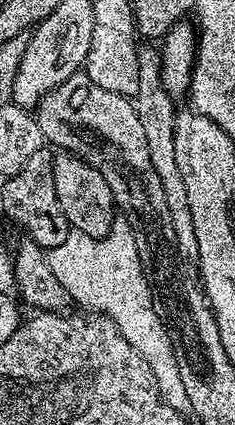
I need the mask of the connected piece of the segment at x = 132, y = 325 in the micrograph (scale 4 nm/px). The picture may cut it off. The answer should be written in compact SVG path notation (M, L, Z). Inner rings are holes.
M123 217L113 220L113 225L102 239L92 239L83 233L70 230L63 245L52 248L47 255L47 269L55 273L59 285L67 289L74 304L89 307L94 312L109 316L112 323L123 333L127 345L151 365L155 373L155 385L161 388L161 395L169 393L169 381L173 381L173 366L176 365L175 349L167 329L155 313L149 286L133 244L129 223Z

